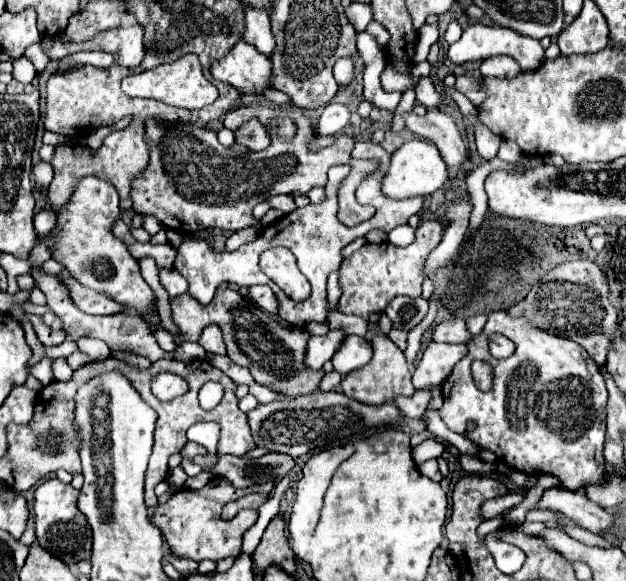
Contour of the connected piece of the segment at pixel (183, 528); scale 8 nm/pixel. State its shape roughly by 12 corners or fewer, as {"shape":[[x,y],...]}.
{"shape":[[212,478],[202,490],[178,490],[152,522],[176,556],[238,556],[256,510],[232,520],[228,502],[264,492],[274,480],[236,488]]}

